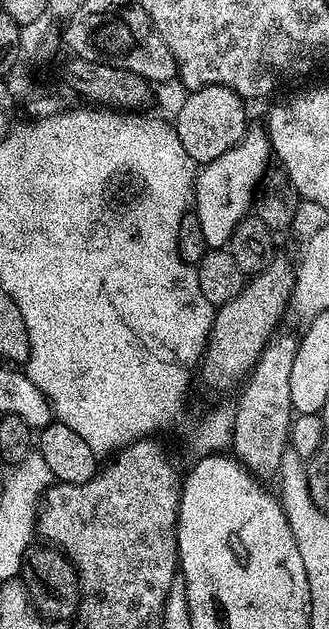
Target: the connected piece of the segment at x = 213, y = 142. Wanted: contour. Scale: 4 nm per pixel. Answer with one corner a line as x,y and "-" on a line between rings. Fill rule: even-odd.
221,85
193,89
187,96
176,113
174,128
178,139
182,139
182,147
186,147
186,155
190,155
190,159
201,166
206,166
218,159
218,155
226,155
226,151
234,148
248,132
250,122
244,110
246,101
230,87

